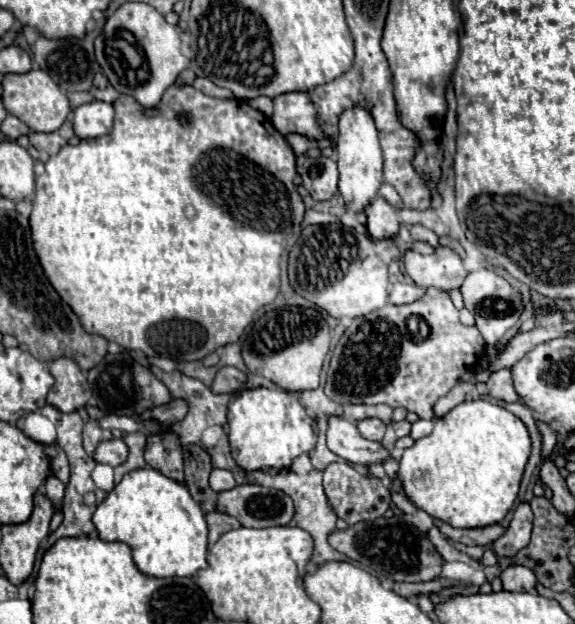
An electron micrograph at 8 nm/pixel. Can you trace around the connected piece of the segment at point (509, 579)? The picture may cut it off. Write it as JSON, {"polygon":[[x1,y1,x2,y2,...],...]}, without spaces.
{"polygon":[[508,565,500,575,506,591,530,591,536,585,536,575,524,565]]}

